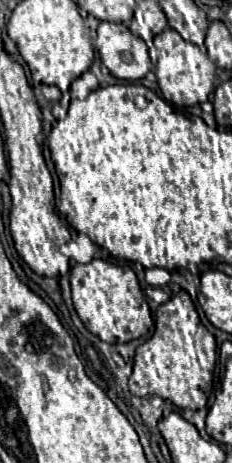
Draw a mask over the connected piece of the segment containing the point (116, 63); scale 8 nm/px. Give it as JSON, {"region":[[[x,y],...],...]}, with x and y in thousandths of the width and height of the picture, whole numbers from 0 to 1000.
{"region":[[[431,48],[414,104],[448,143],[517,173],[603,173],[655,151],[621,86],[578,78],[543,52]]]}

